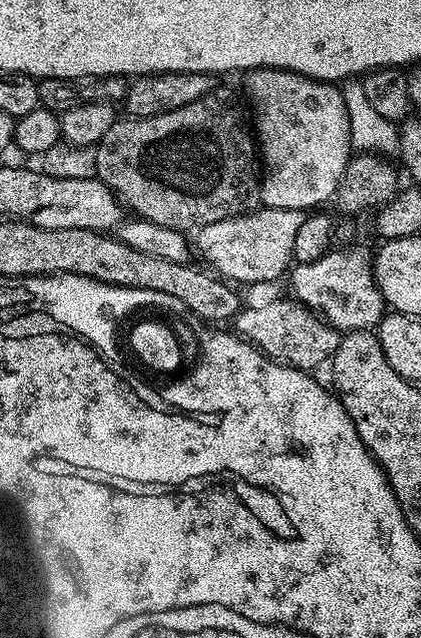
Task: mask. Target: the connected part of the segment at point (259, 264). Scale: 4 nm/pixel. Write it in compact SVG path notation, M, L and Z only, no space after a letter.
M262 206L247 215L236 215L196 228L195 251L201 254L202 264L210 263L205 265L226 281L269 283L290 270L294 262L295 233L299 233L299 225L303 225L304 220L302 212Z

